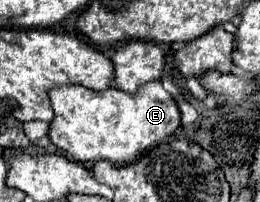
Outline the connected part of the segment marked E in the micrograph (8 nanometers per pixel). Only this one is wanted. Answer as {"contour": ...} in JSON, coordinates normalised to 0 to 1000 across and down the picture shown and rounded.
{"contour":[[[612,396],[558,416],[519,475],[450,436],[373,455],[296,416],[204,436],[188,475],[212,545],[188,683],[296,802],[412,792],[435,812],[512,812],[542,752],[596,733],[696,634],[681,495]]]}

